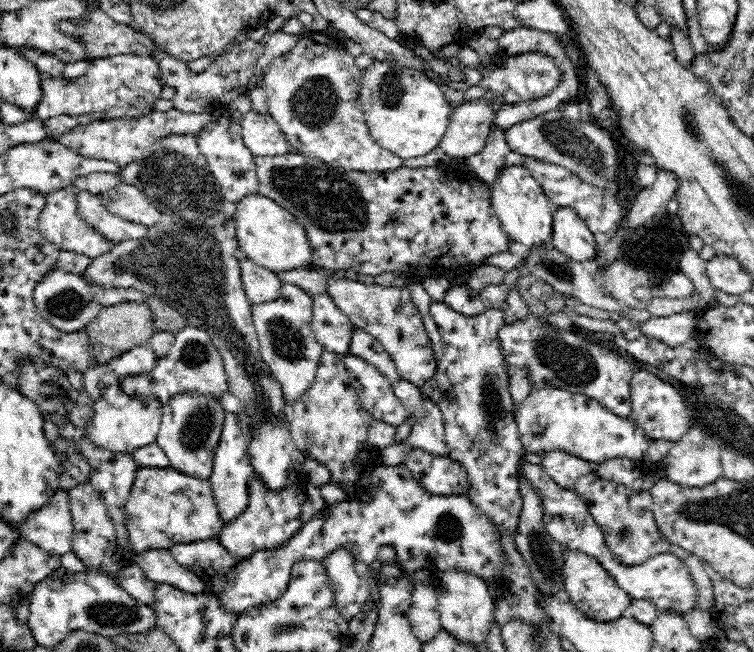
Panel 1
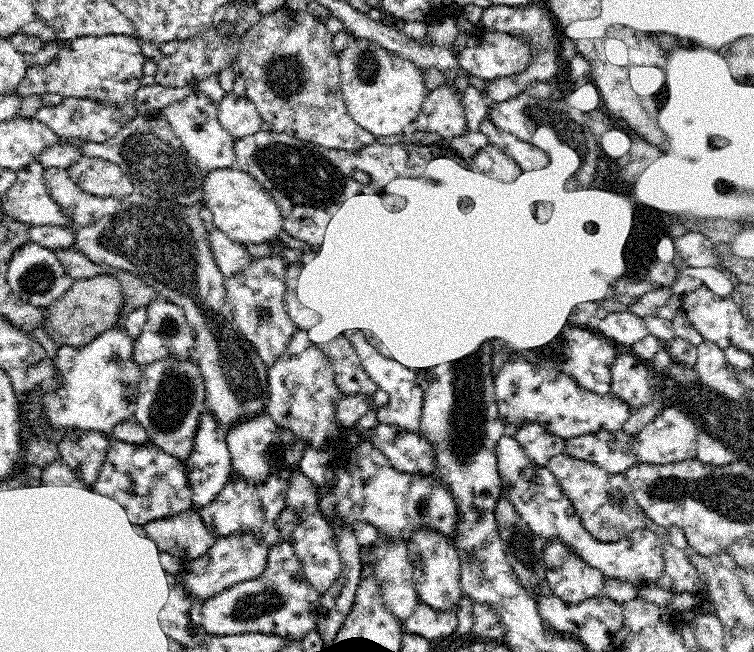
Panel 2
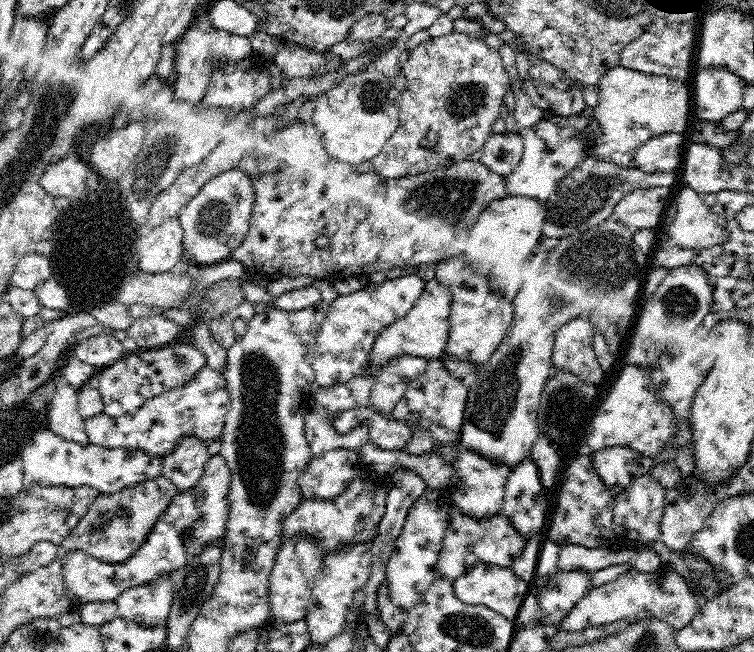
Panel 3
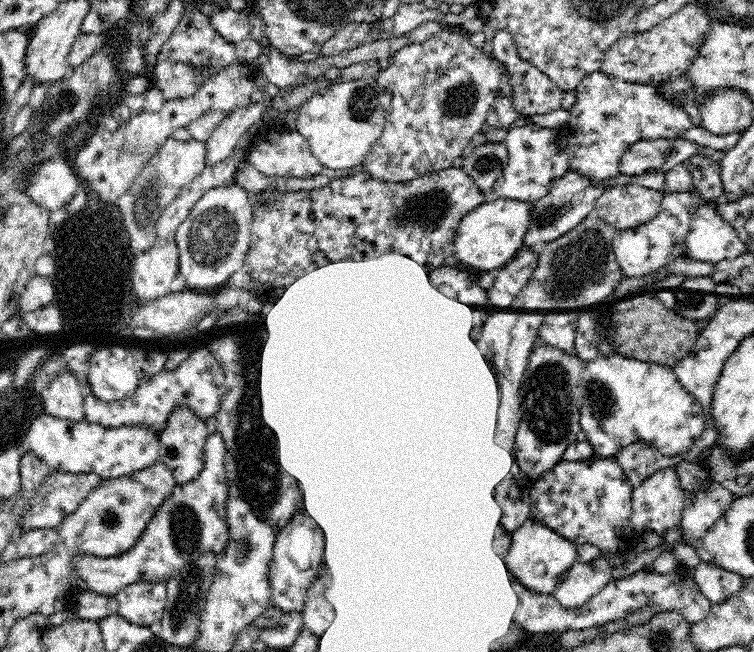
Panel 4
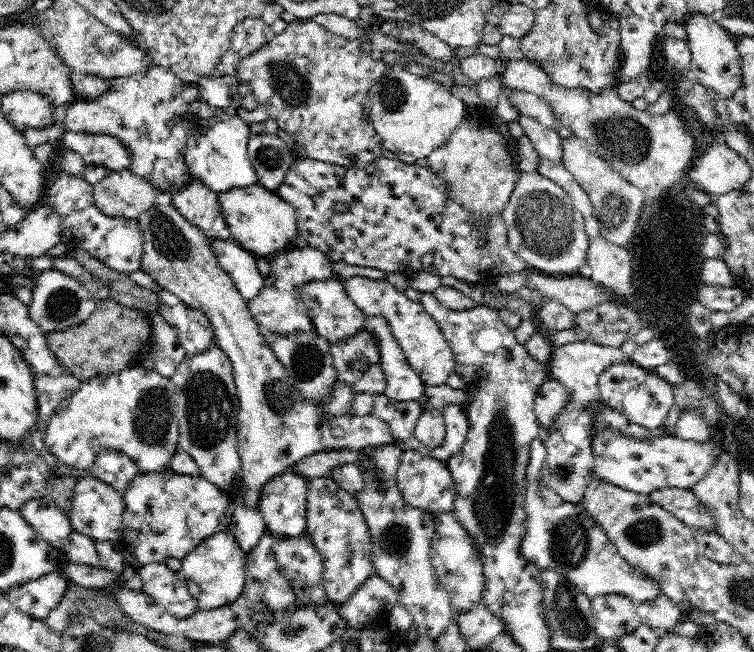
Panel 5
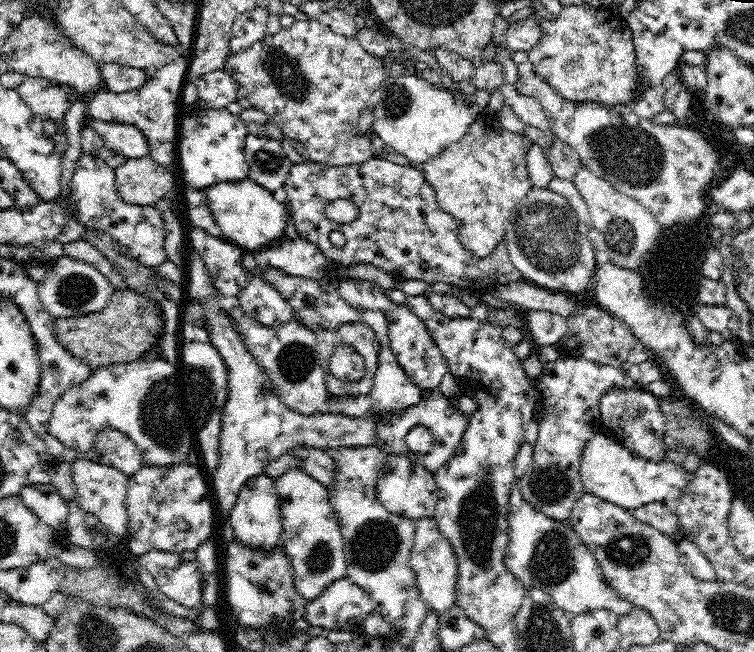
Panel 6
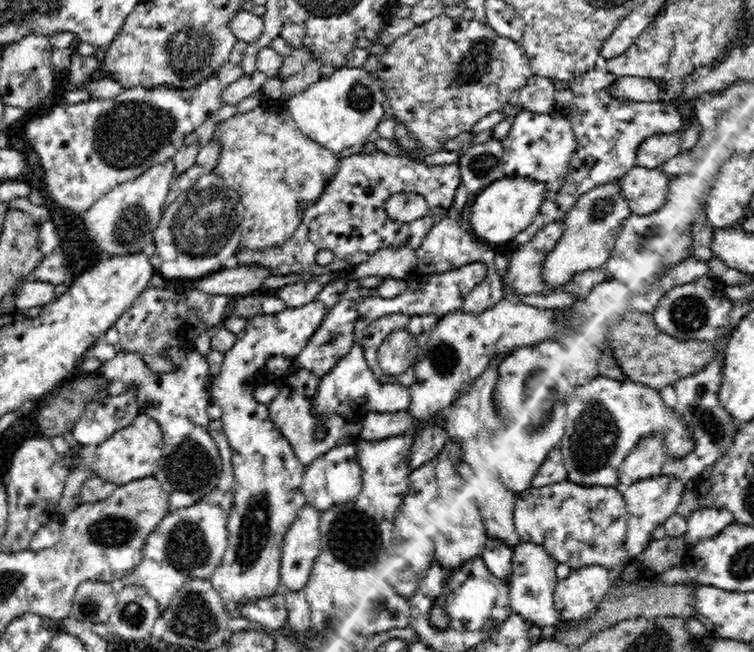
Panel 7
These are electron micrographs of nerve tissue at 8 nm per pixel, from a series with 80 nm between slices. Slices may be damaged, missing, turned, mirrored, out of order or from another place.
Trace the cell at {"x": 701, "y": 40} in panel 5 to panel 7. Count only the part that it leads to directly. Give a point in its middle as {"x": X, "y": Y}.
{"x": 25, "y": 76}

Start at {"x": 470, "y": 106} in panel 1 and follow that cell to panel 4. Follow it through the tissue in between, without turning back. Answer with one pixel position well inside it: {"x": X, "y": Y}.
{"x": 274, "y": 152}

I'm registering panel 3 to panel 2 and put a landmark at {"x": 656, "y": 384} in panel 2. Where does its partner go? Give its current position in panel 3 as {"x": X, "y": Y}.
{"x": 67, "y": 404}

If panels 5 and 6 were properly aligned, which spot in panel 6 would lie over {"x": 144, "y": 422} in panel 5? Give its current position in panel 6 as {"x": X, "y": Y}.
{"x": 153, "y": 411}

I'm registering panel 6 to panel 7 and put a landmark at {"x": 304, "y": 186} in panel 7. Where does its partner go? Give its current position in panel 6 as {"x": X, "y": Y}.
{"x": 450, "y": 197}

